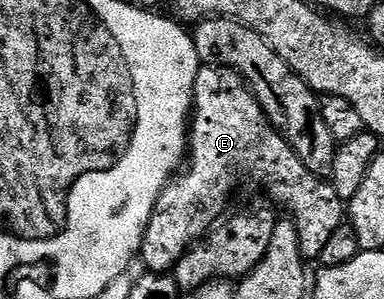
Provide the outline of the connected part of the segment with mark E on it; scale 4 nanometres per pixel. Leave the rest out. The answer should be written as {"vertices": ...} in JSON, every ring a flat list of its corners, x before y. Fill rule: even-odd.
{"vertices":[[201,65,196,72,194,104,188,127,188,161,180,176,175,177,162,191,148,220,148,228,144,232,140,251,140,262,146,265,145,269,152,274,170,274,179,260,190,251,190,247,202,241,219,225,220,219,227,213,226,205,229,204,230,197,233,196,241,178,254,186,262,186,266,182,266,190,270,193,271,200,294,210,290,212,298,228,303,259,321,259,324,244,328,244,332,232,336,232,336,228,344,224,343,198,336,196,336,188,325,177,304,168,300,156,296,156,288,140,278,133,275,126,270,123,270,119,266,117,262,105,250,91,240,71,228,69,227,66]]}

